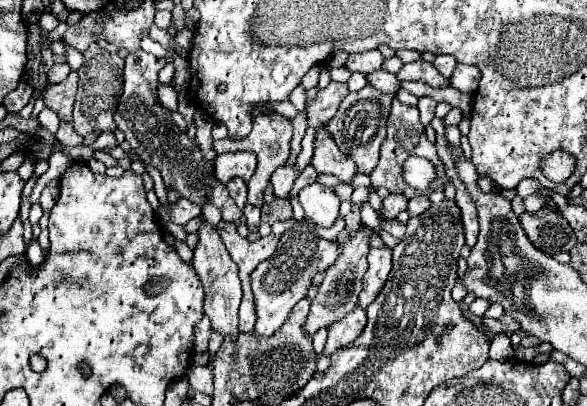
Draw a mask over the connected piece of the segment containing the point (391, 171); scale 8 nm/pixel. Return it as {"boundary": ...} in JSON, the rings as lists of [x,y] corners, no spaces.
{"boundary":[[[395,98],[393,102],[393,110],[391,110],[391,116],[389,116],[389,122],[387,122],[387,138],[381,146],[381,158],[379,158],[379,164],[377,168],[371,172],[371,188],[377,190],[377,188],[387,188],[389,192],[397,192],[397,194],[403,194],[407,200],[411,200],[413,196],[419,196],[421,192],[405,186],[403,178],[401,178],[401,170],[403,170],[403,162],[409,158],[409,156],[427,156],[429,160],[433,160],[433,164],[437,166],[437,182],[435,182],[435,190],[445,190],[447,184],[451,184],[451,178],[445,174],[445,166],[441,162],[441,158],[437,156],[437,148],[433,142],[427,140],[425,136],[425,130],[419,122],[419,112],[417,108],[413,106],[407,106],[403,102],[399,102]]]}

